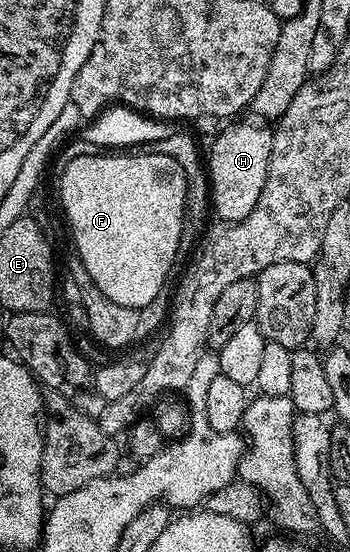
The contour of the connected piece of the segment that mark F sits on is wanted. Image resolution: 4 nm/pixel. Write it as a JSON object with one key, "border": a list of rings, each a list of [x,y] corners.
{"border":[[[90,152],[94,154],[80,154],[77,158],[72,158],[64,166],[64,171],[60,174],[60,202],[64,205],[64,214],[68,217],[68,226],[72,229],[72,242],[76,245],[75,257],[82,260],[86,272],[90,272],[90,280],[102,292],[102,296],[110,296],[114,304],[122,304],[126,308],[142,309],[154,296],[158,296],[160,290],[165,289],[164,281],[168,278],[168,273],[172,270],[172,265],[178,262],[176,253],[178,252],[179,237],[182,235],[183,206],[186,200],[187,180],[185,172],[178,162],[166,155],[142,155],[128,156],[125,152]]]}

